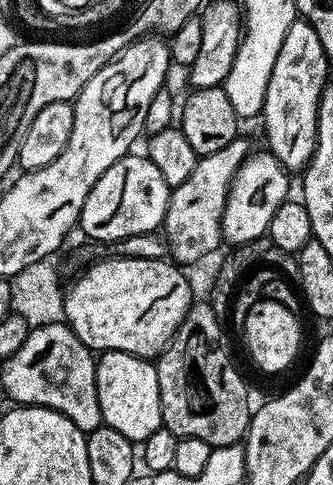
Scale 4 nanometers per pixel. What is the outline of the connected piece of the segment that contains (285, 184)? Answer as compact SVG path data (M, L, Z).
M252 152L251 156L245 158L229 187L222 236L226 244L228 241L228 246L247 244L259 236L267 235L270 224L273 222L273 215L289 200L289 194L287 194L291 189L291 181L287 178L290 177L289 170L271 152L262 152Z

